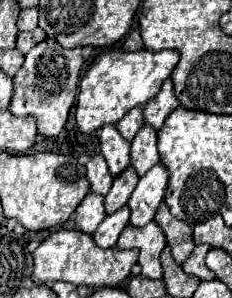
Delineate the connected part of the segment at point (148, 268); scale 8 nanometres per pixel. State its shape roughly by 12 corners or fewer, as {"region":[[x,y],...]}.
{"region":[[155,221],[127,225],[119,249],[139,249],[141,275],[163,277],[159,253],[167,245]]}

